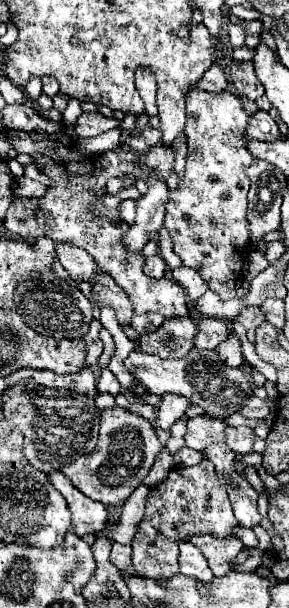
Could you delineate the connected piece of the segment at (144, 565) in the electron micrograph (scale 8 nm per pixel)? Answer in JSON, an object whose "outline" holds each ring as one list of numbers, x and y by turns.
{"outline":[[204,459,202,463,194,467,174,467,160,485,150,489,146,497,146,513,144,513,144,519,138,523,138,531,134,533,134,541,132,541,132,549,134,549,132,565,136,573,140,573,142,577,172,577,178,571,176,541,180,537,190,539,196,533,212,533,214,537,230,537,234,527,236,527,236,517,232,517,232,507,226,493,226,481,222,477,216,477,212,463]]}

